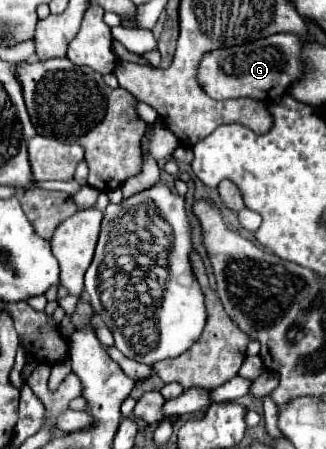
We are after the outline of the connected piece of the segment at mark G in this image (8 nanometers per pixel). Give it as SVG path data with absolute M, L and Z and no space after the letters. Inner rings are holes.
M274 34L264 40L260 40L260 46L256 42L252 44L242 44L242 46L232 46L232 48L218 48L214 52L206 52L198 64L198 74L196 80L202 86L202 90L214 98L214 100L230 100L230 98L254 98L268 102L274 96L270 96L274 86L280 86L280 90L288 90L290 82L300 76L300 40L292 34Z

